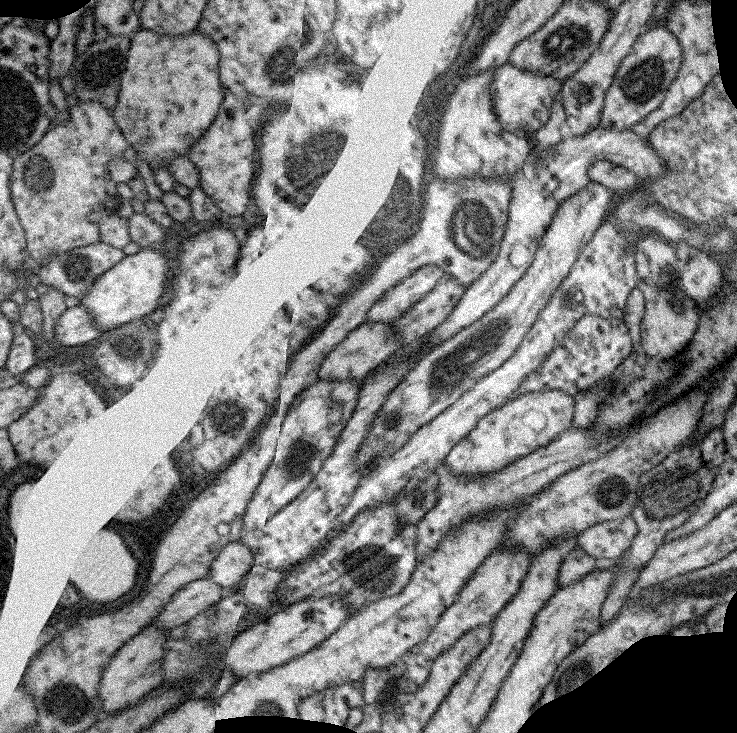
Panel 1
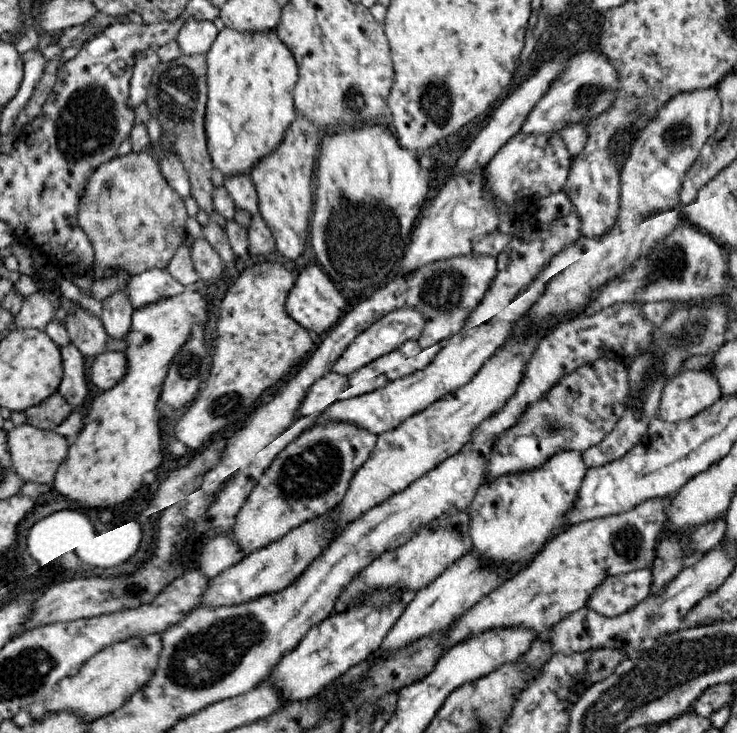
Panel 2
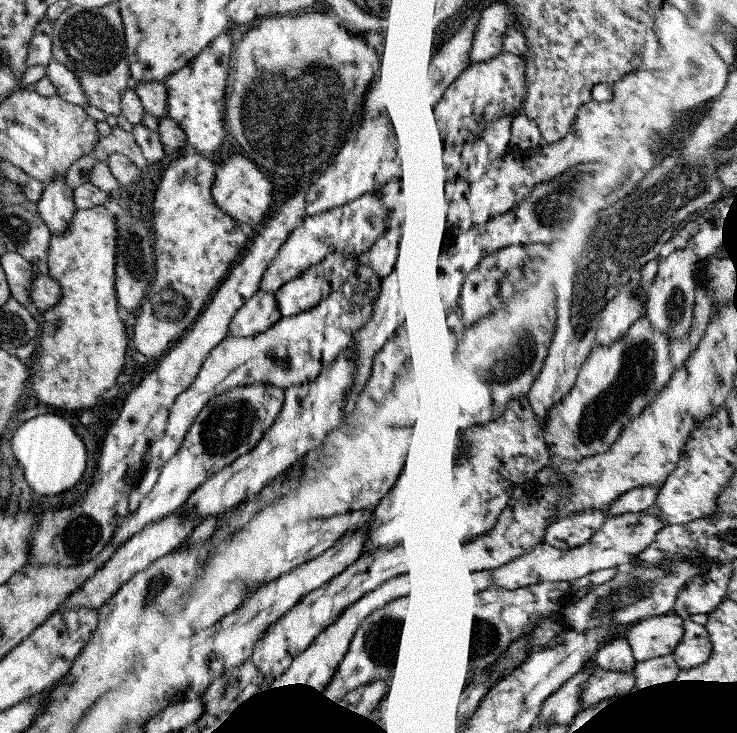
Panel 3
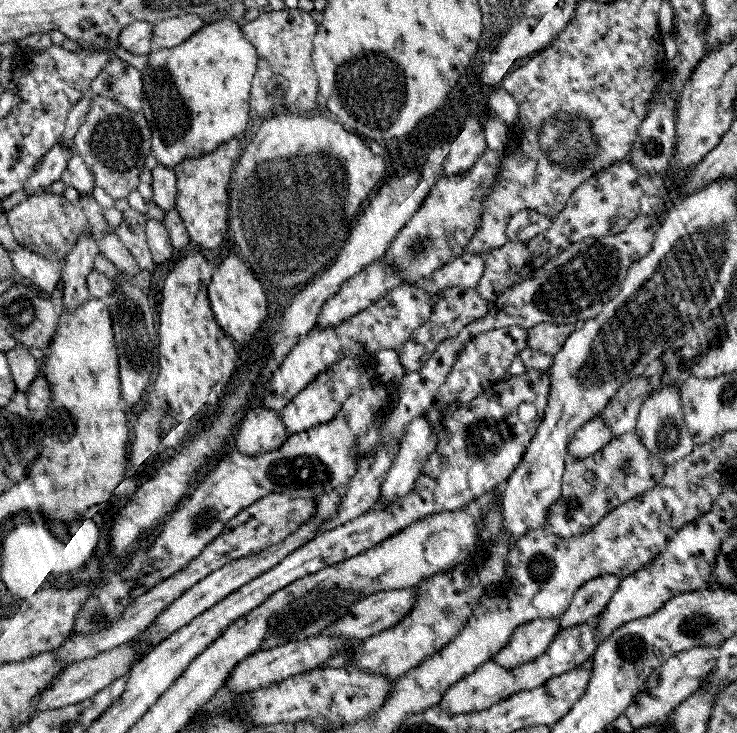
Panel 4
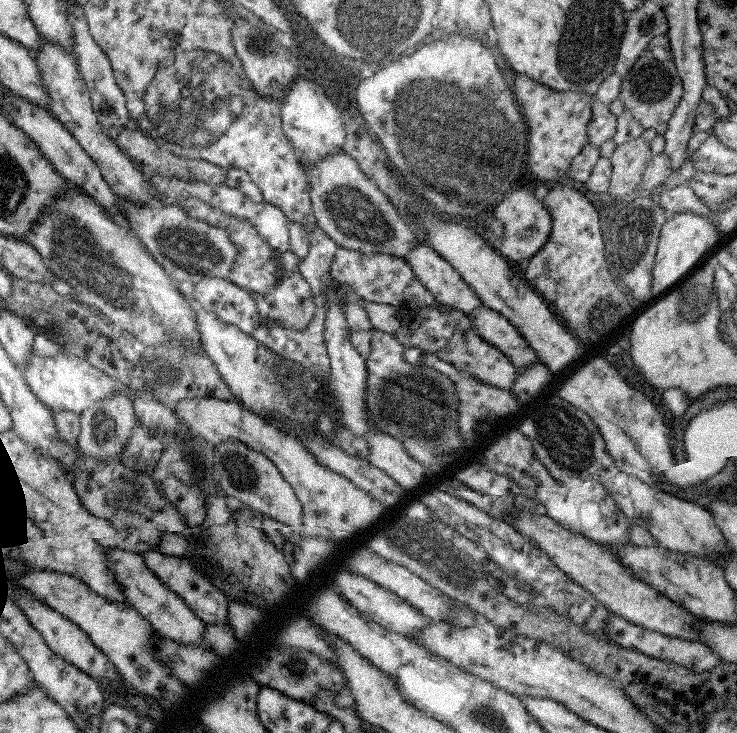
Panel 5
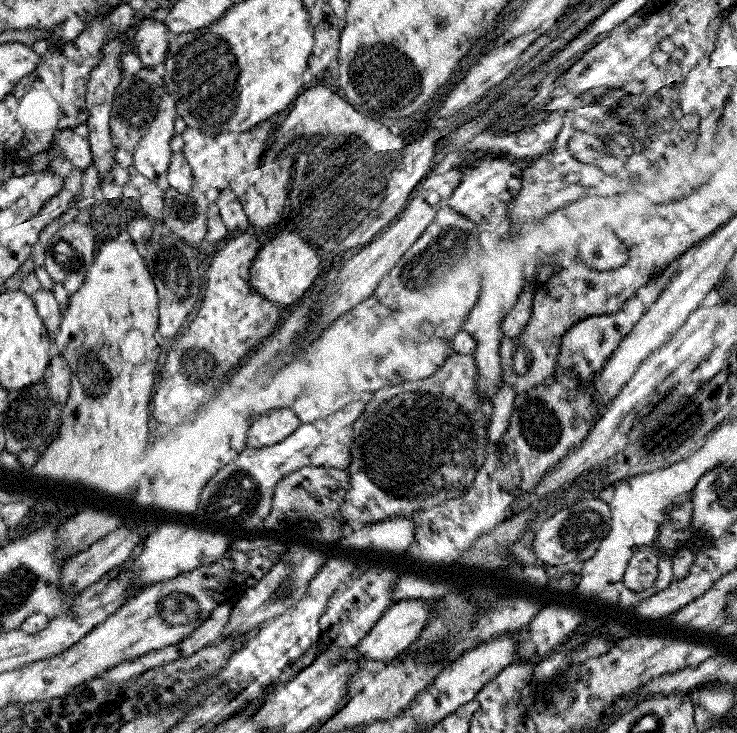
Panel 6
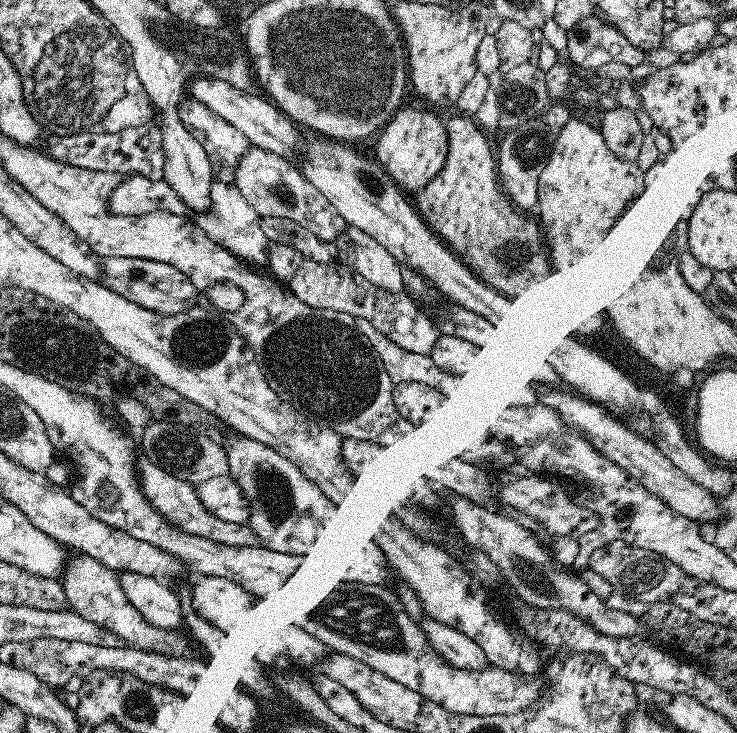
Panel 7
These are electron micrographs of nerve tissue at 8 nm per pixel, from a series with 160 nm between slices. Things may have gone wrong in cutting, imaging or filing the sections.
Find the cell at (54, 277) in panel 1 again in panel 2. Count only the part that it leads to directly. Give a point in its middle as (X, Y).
(151, 286)

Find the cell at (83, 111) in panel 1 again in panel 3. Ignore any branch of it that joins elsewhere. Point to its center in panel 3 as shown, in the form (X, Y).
(41, 137)

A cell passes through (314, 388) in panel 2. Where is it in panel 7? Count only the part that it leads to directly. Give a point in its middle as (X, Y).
(454, 355)

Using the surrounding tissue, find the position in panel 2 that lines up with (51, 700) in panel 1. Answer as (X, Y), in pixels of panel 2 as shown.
(55, 670)

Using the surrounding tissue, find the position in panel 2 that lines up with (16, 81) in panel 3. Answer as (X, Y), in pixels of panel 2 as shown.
(100, 147)

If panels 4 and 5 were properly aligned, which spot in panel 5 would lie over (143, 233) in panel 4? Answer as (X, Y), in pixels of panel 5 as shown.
(611, 171)

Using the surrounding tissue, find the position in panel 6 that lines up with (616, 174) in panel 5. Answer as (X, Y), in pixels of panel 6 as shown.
(205, 227)

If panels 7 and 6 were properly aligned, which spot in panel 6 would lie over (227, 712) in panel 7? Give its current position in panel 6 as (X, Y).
(563, 732)

